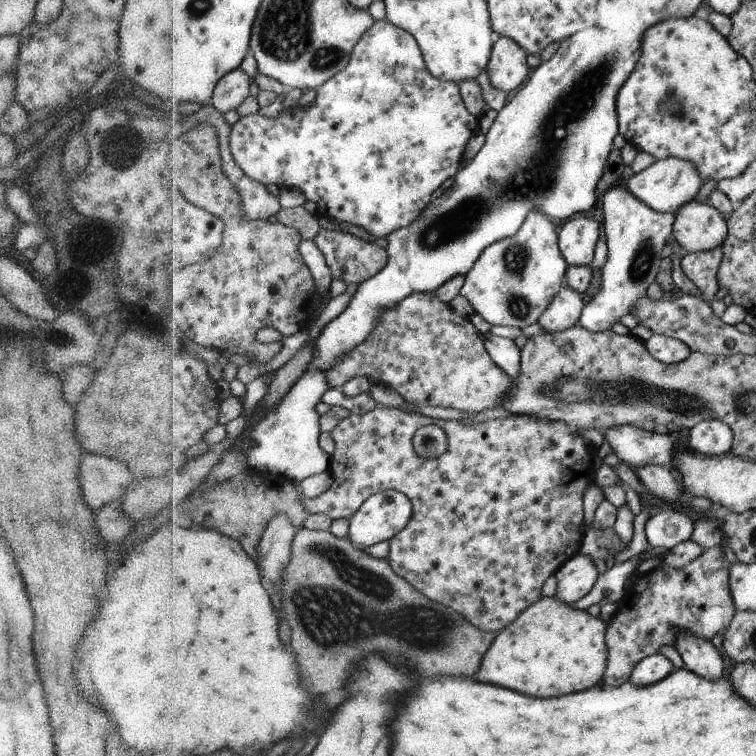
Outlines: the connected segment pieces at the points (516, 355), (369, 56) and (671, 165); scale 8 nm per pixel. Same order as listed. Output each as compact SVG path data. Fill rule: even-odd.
M488 333L484 344L496 366L500 366L510 378L520 378L520 350L513 340Z
M386 18L376 22L376 26L356 45L356 50L352 55L350 66L335 76L336 80L330 80L322 88L317 90L317 99L308 107L298 107L292 112L282 112L276 118L264 116L264 114L254 114L254 116L241 117L233 125L232 148L238 164L254 180L263 182L265 185L276 184L280 188L299 188L305 196L318 206L317 213L328 218L336 218L338 222L344 224L356 224L362 228L368 228L372 236L388 238L394 232L402 228L408 228L416 222L416 219L430 206L434 190L438 190L446 178L455 178L460 170L460 160L464 154L464 148L468 140L472 138L474 130L478 130L478 118L472 116L472 112L467 108L462 97L462 90L455 82L444 82L434 78L428 70L426 64L422 62L421 48L415 36L411 32L406 32L404 28L398 28L395 24L390 24Z
M672 157L657 160L646 170L637 173L627 172L621 182L626 184L632 196L639 197L644 204L648 204L648 208L655 209L656 212L675 212L682 204L694 200L707 181L700 178L692 162Z

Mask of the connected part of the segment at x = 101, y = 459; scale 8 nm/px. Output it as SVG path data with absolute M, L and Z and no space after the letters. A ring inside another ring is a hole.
M84 450L80 482L86 504L94 511L110 504L112 500L120 499L135 481L126 462L111 459L99 452L92 454Z

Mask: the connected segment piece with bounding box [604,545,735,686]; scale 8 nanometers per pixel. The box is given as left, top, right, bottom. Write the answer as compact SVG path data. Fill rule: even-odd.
M720 545L705 550L684 568L662 564L638 575L617 603L617 612L608 622L608 668L604 682L620 686L629 682L639 663L650 655L660 653L662 646L676 644L676 632L686 630L706 640L724 634L734 618L730 598L730 563L722 560Z

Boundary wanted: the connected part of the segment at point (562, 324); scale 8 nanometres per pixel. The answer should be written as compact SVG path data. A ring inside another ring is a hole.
M564 284L563 290L552 299L539 319L540 328L544 328L545 333L554 333L576 327L584 307L583 293Z

